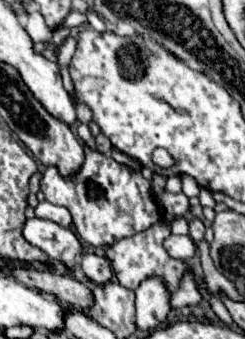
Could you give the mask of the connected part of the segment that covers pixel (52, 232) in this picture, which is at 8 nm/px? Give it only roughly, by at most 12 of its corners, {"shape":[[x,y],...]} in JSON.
{"shape":[[30,218],[24,238],[52,260],[74,266],[80,242],[70,228]]}

